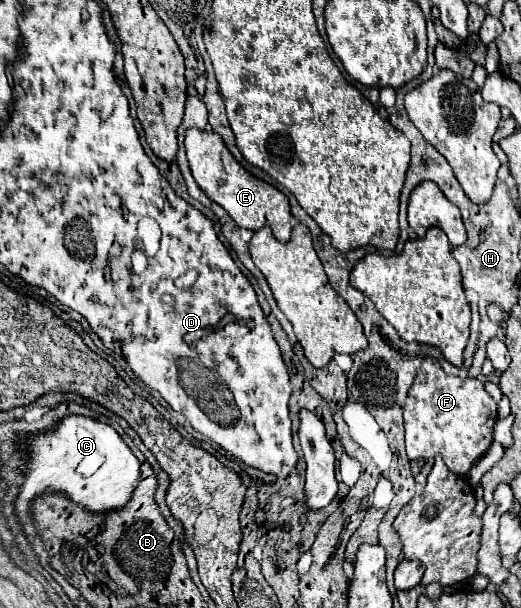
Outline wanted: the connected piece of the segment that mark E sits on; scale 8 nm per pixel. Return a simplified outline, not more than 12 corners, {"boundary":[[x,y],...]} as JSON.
{"boundary":[[217,133],[185,135],[191,173],[239,227],[291,235],[289,199]]}

